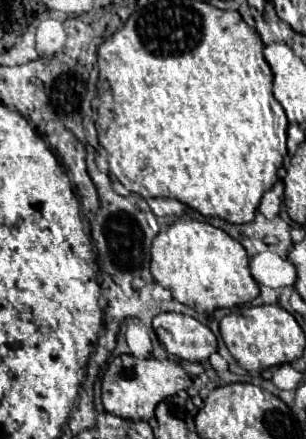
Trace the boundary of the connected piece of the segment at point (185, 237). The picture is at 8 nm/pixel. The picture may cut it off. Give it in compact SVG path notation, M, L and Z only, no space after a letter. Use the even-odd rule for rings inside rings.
M183 215L152 243L150 273L156 283L172 291L172 297L198 313L212 313L220 307L234 307L254 301L260 285L250 273L250 257L240 241L206 221Z

